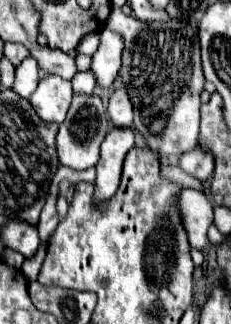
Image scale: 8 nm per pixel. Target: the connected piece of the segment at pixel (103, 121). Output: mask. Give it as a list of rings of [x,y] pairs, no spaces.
[[[97,94],[73,96],[67,118],[59,126],[59,134],[57,134],[59,162],[73,170],[87,170],[89,166],[95,166],[95,162],[99,160],[99,148],[107,134],[107,128],[109,128],[109,122],[105,116],[105,106]]]

